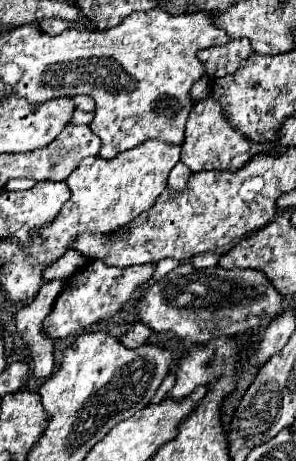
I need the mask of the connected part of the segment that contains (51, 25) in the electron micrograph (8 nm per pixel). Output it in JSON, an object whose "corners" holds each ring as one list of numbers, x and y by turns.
{"corners":[[51,18,51,20,43,20,43,24,39,24,43,32,47,34,59,34,61,30,65,30,65,26,69,26,65,20,59,20,59,18]]}

